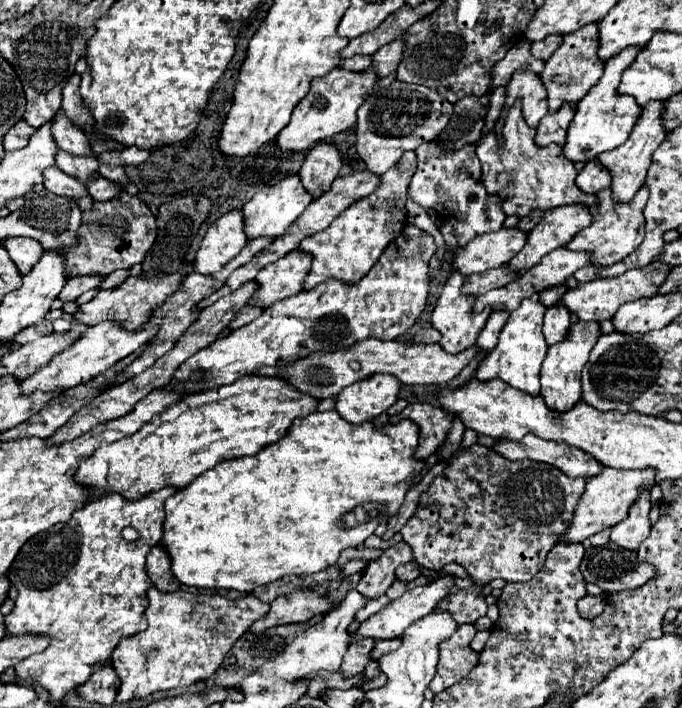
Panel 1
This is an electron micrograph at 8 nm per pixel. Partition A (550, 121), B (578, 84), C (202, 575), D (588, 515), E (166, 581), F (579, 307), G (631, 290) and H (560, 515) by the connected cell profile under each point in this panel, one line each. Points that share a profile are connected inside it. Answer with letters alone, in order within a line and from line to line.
A
B
C
D
E
F G
H

